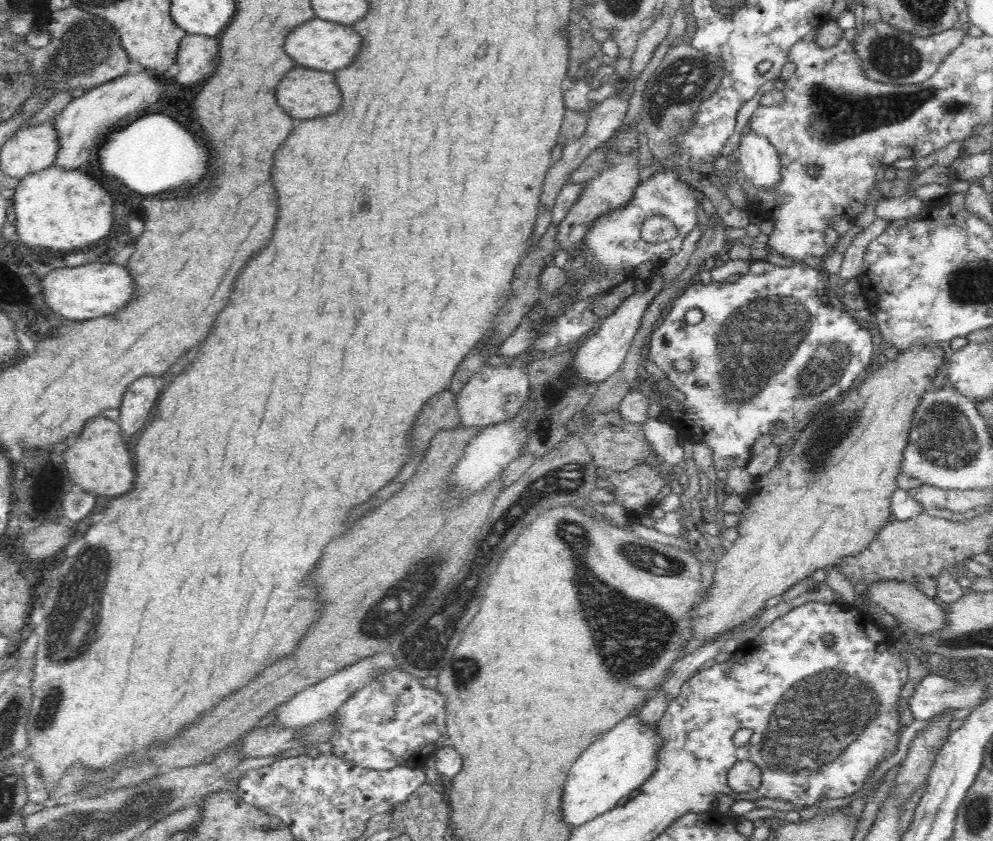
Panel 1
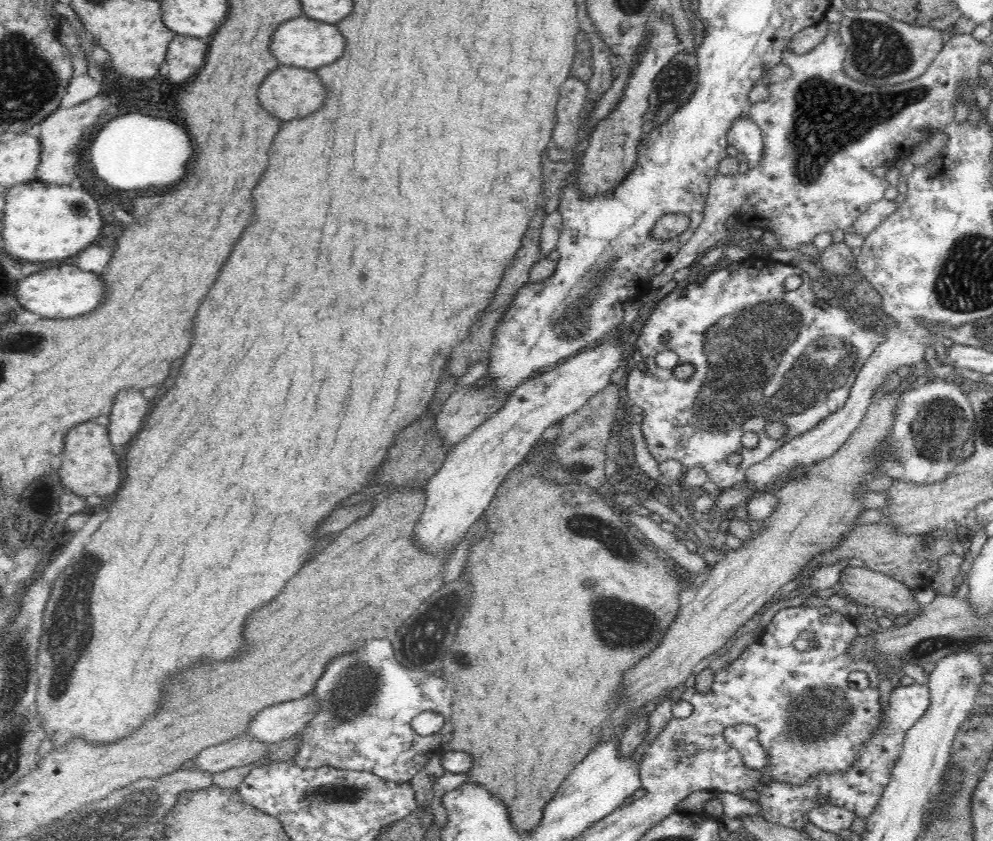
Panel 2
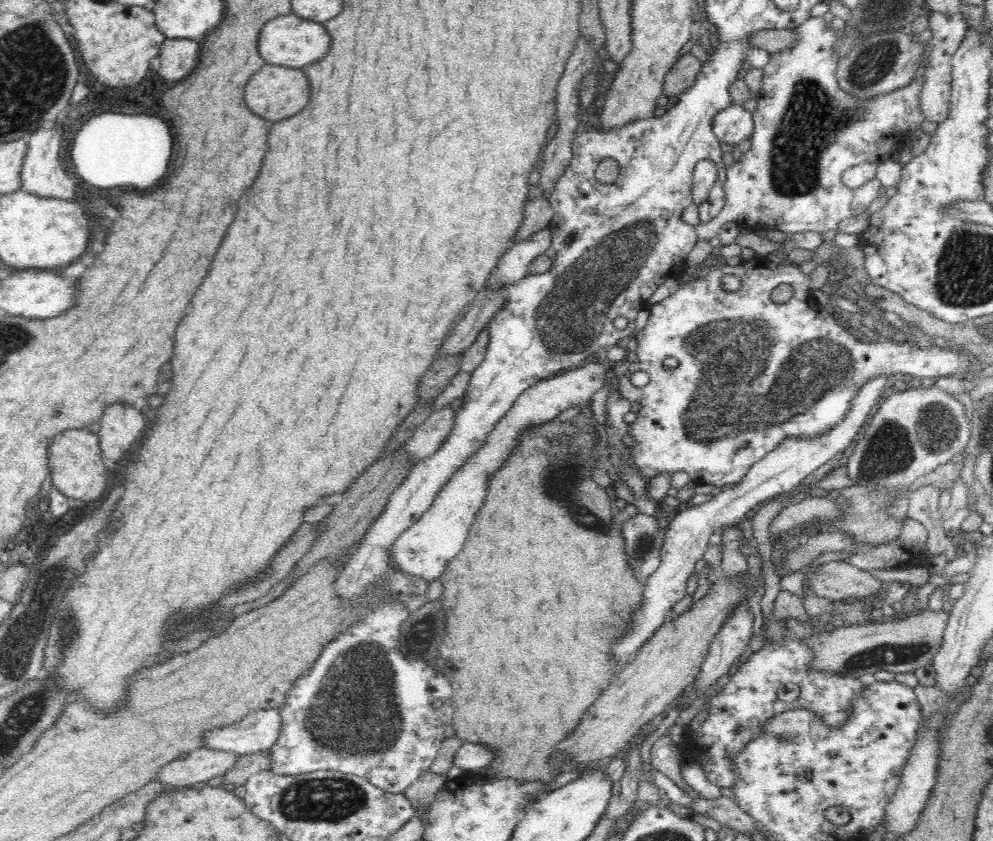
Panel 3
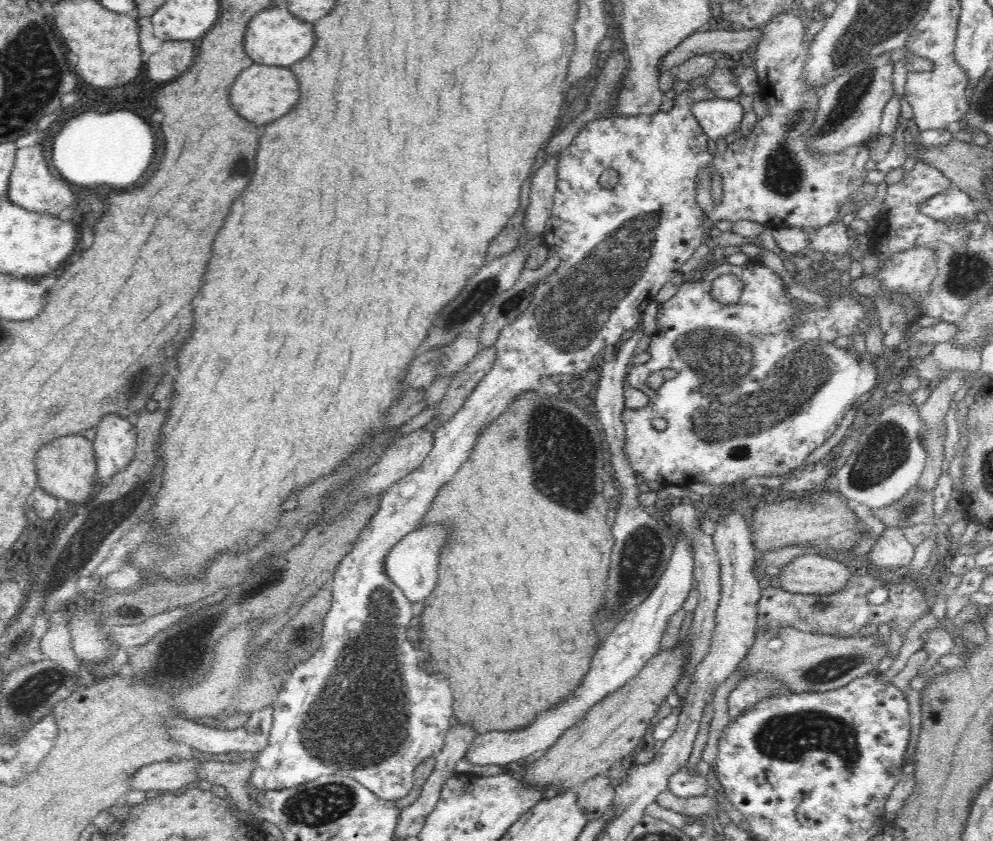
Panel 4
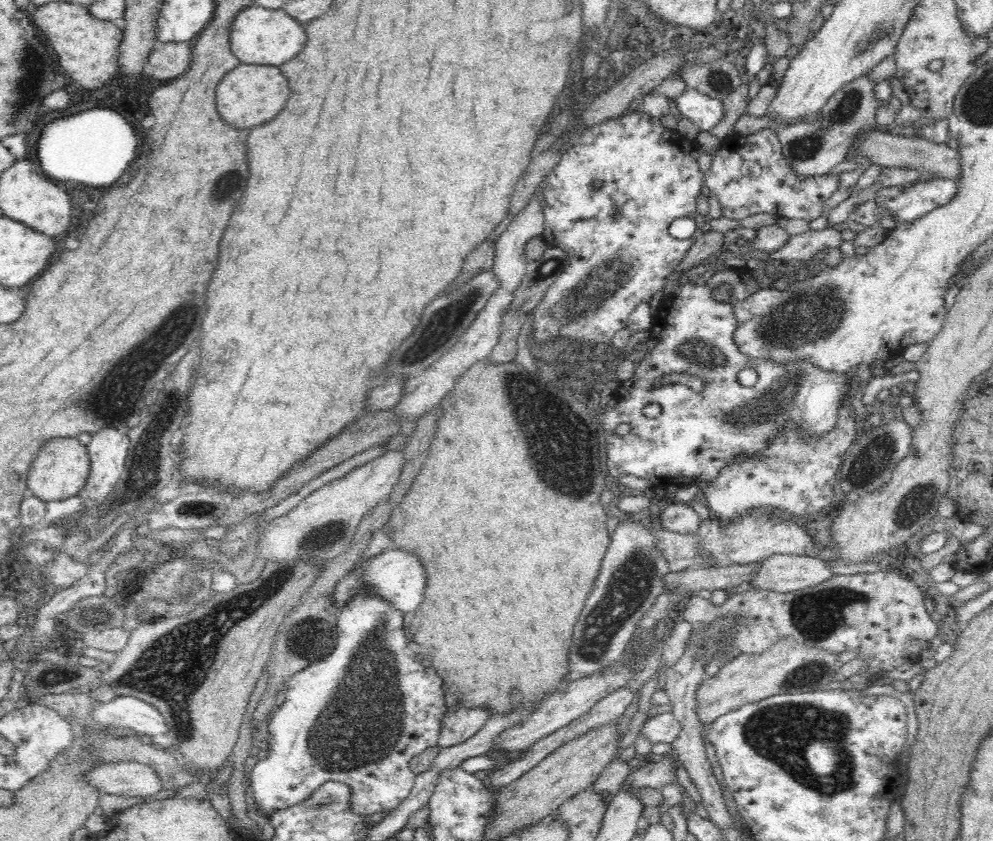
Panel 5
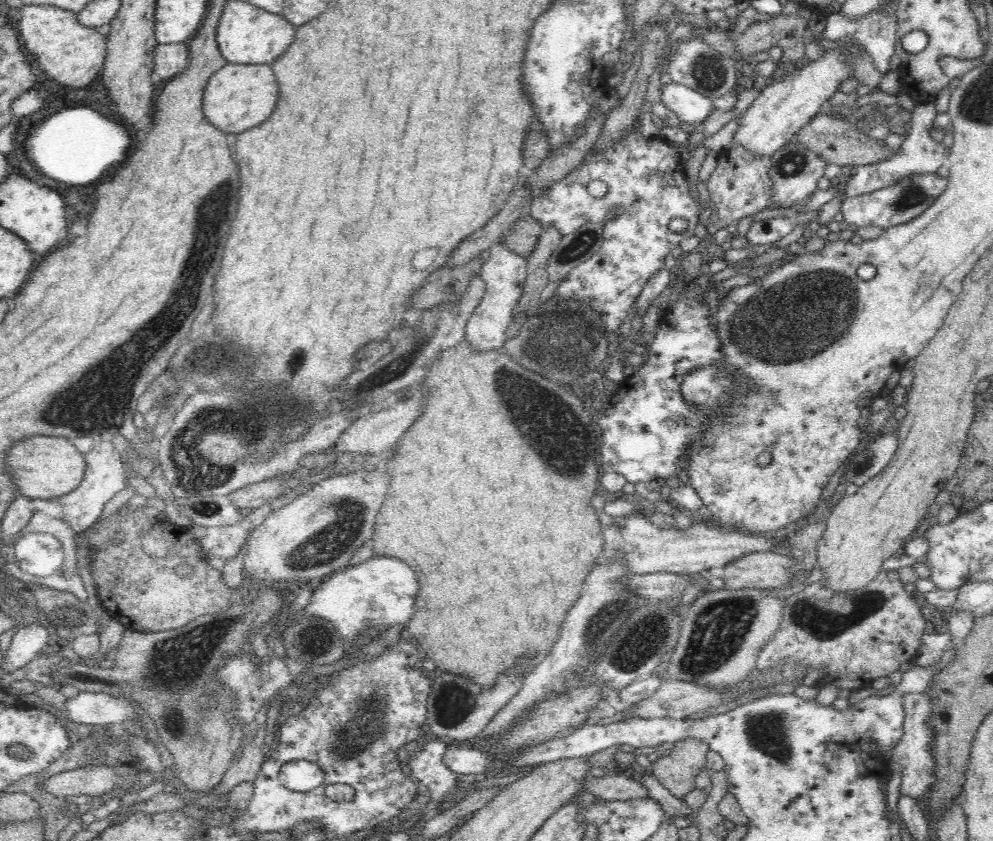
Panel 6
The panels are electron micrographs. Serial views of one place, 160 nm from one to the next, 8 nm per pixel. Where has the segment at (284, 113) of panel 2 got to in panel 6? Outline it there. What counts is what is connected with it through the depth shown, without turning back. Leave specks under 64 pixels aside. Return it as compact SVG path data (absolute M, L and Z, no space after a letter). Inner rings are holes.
M228 63L214 76L210 76L204 88L205 119L222 132L244 132L272 114L278 100L278 81L269 64L232 64Z

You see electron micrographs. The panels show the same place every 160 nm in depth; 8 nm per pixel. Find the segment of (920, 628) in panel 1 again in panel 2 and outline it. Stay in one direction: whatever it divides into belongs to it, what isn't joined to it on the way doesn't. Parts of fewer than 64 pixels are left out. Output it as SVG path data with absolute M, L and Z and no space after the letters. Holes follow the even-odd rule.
M866 567L843 568L841 575L836 581L841 588L840 596L850 596L853 602L860 606L863 611L881 608L885 612L892 614L906 615L913 619L918 613L922 612L922 606L914 600L914 590L907 584L890 578L887 574L870 570Z

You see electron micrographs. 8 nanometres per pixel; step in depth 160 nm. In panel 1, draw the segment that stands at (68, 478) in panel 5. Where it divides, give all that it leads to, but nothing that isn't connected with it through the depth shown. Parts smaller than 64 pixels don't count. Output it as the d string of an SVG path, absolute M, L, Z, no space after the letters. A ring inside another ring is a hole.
M108 418L88 420L76 444L63 456L70 480L99 498L111 499L128 492L134 486L133 453L128 452L128 446L120 434L120 425Z

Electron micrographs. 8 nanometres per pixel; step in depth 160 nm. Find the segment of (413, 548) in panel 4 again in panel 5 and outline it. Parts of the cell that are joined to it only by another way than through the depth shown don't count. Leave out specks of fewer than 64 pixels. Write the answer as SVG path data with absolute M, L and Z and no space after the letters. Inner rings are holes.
M390 548L365 560L361 567L356 567L343 576L338 584L335 584L331 594L333 594L333 603L342 609L360 590L367 590L367 592L373 592L380 598L391 602L396 610L406 613L415 611L418 604L422 604L424 588L426 588L426 572L424 572L418 556L401 548Z

